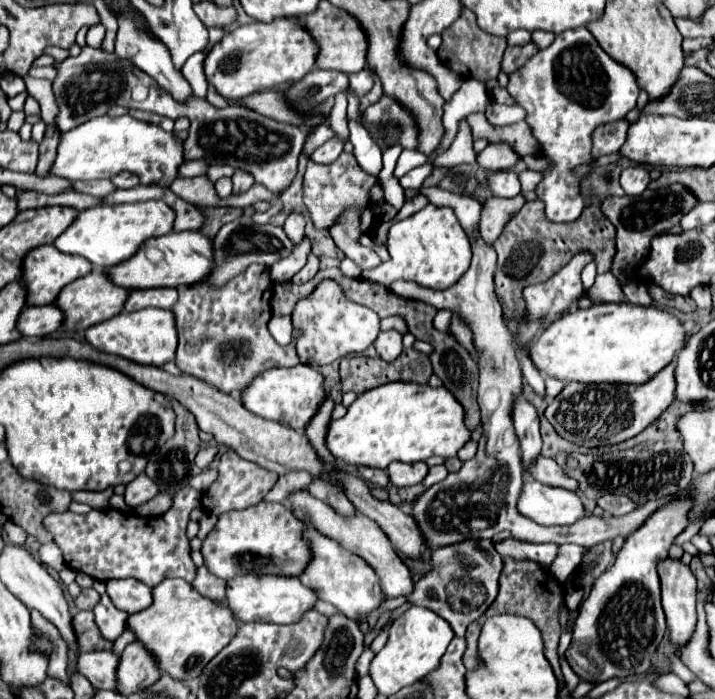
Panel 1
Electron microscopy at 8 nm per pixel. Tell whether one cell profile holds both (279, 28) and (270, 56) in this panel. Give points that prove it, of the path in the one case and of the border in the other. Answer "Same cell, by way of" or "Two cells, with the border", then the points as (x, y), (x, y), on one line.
Same cell, by way of (273, 57)

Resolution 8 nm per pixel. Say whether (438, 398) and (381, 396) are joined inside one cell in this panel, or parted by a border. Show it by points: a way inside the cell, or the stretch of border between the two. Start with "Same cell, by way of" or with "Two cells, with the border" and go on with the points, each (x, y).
Same cell, by way of (435, 409), (415, 406)

